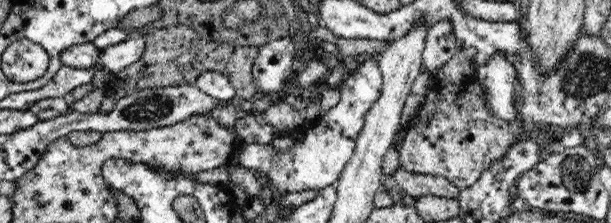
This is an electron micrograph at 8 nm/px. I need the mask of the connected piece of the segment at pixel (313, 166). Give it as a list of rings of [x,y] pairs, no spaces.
[[[364,56],[357,69],[342,84],[338,104],[309,127],[303,139],[291,151],[277,151],[272,143],[244,144],[238,148],[238,162],[246,169],[253,169],[266,176],[278,192],[295,193],[336,185],[345,163],[353,156],[356,138],[364,125],[364,118],[371,105],[379,98],[382,73],[377,56]]]

